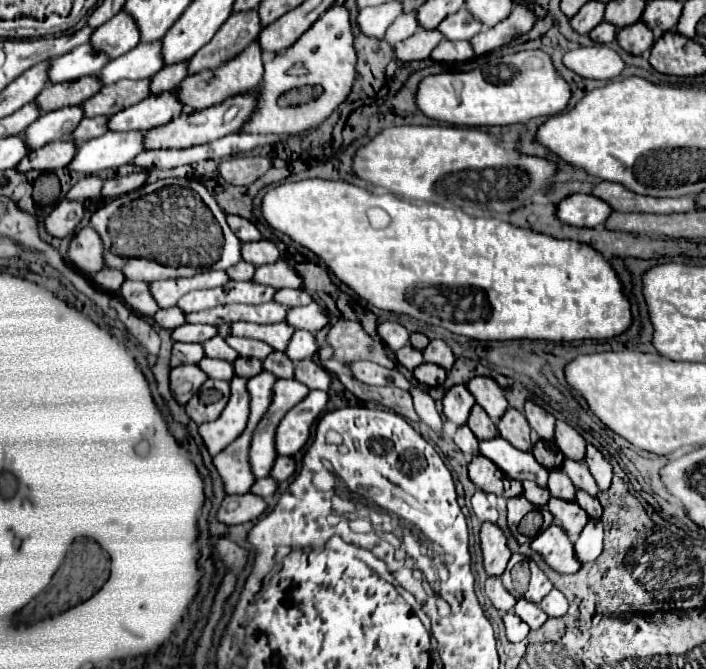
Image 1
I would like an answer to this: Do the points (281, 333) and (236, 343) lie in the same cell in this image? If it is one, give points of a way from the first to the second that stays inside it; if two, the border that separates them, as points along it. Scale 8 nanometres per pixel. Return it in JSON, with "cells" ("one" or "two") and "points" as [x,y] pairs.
{"cells":"two","points":[[231,335],[242,338],[253,338],[261,340],[262,342],[268,344],[268,346],[271,346],[273,348],[273,351]]}

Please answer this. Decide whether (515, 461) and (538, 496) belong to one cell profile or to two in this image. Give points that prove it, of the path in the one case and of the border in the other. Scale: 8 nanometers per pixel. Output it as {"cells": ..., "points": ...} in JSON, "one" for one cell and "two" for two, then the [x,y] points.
{"cells":"two","points":[[523,483],[526,480],[529,480],[538,484],[538,486],[547,489]]}

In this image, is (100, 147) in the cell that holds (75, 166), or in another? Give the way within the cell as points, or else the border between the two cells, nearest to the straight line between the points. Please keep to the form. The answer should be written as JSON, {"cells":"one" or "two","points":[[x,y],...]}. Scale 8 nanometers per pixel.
{"cells":"one","points":[[87,160]]}

